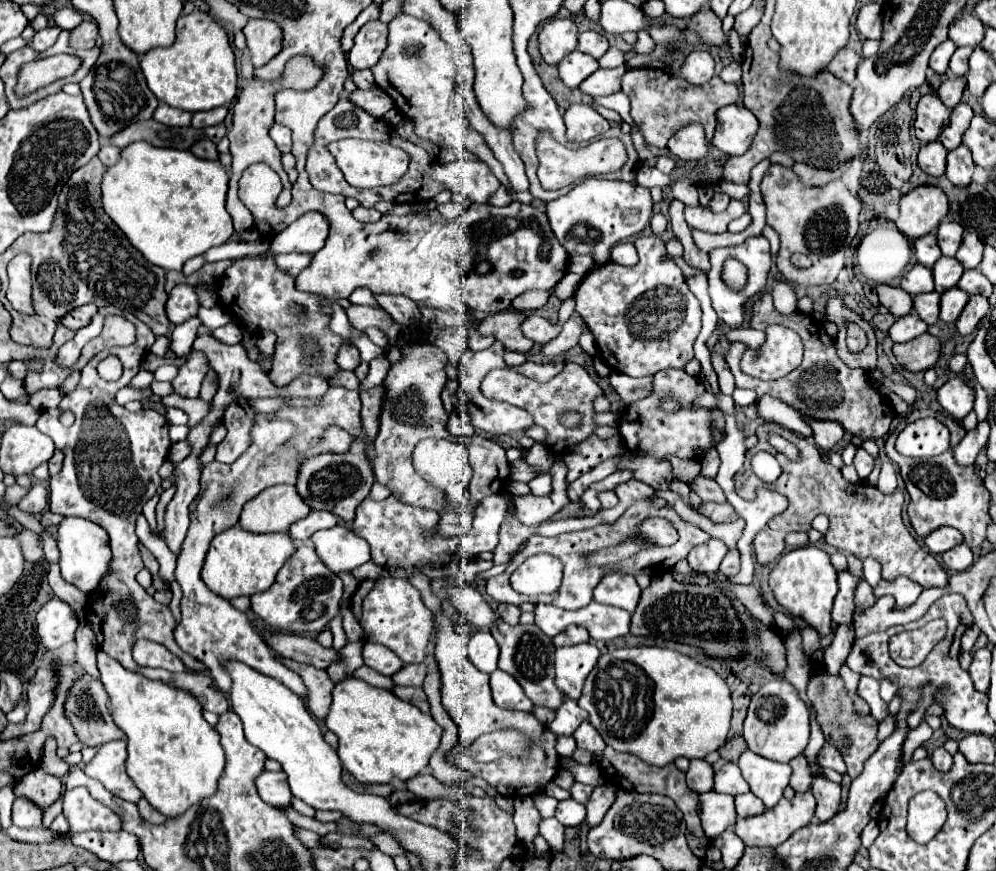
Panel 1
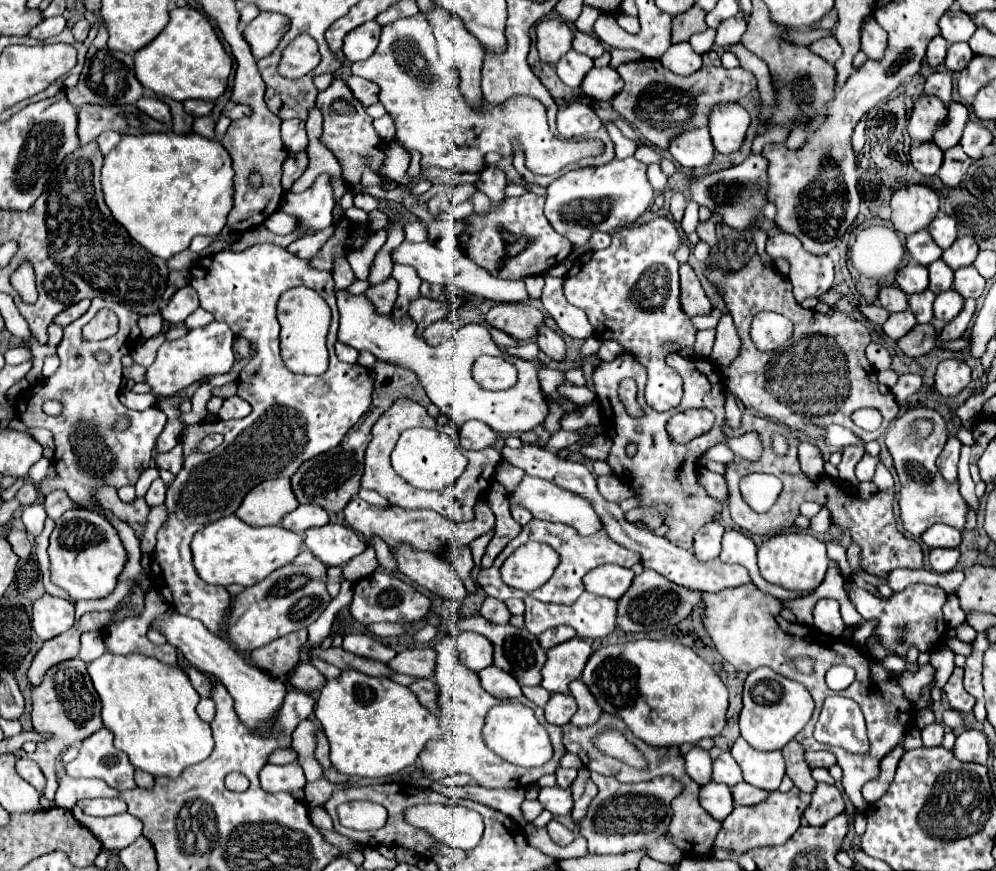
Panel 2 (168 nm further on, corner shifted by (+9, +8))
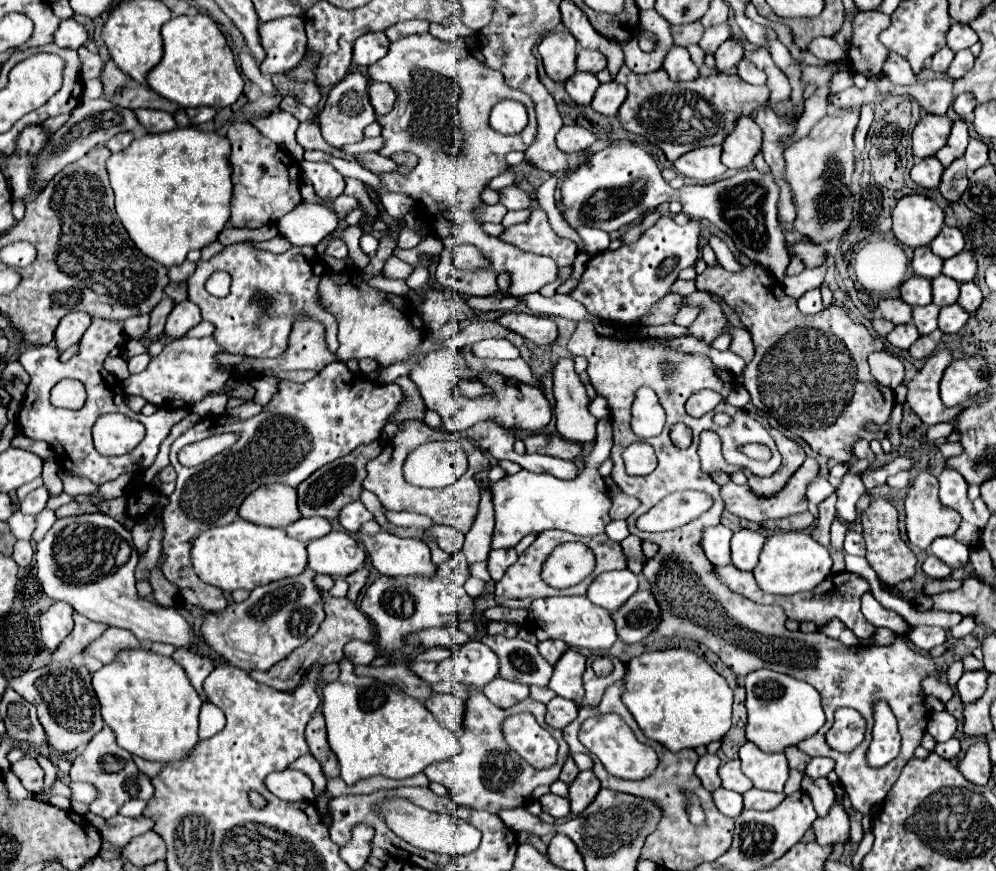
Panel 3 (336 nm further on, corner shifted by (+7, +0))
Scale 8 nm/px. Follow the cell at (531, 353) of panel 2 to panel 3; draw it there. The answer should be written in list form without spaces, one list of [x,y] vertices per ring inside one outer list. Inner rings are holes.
[[[480,340],[474,344],[474,354],[478,358],[500,358],[500,360],[508,360],[508,358],[514,358],[514,356],[520,356],[518,348],[514,348],[508,340]]]

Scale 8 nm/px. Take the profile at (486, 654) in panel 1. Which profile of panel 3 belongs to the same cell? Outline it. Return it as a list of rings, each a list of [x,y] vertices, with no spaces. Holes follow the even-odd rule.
[[[470,640],[460,646],[460,650],[454,652],[452,660],[454,682],[482,688],[498,676],[498,656],[494,656],[494,652],[478,640]]]

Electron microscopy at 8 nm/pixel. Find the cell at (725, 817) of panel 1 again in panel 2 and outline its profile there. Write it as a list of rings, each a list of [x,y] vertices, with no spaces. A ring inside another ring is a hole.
[[[710,782],[700,788],[700,804],[716,820],[724,820],[734,810],[734,800],[732,800],[730,788],[726,784],[718,784],[718,782]]]

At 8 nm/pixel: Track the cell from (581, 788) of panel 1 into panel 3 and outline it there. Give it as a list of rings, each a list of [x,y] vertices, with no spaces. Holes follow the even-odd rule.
[[[570,756],[570,758],[566,760],[566,764],[564,764],[564,768],[562,768],[562,772],[560,772],[558,780],[566,782],[566,784],[572,784],[572,782],[576,780],[576,776],[578,776],[578,768],[576,768],[576,764],[574,764],[572,756]]]

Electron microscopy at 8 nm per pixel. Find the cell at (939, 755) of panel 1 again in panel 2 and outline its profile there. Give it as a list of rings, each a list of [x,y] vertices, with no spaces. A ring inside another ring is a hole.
[[[934,722],[930,726],[926,726],[922,730],[922,740],[924,740],[924,746],[940,746],[942,744],[942,736],[944,736],[944,726]]]

